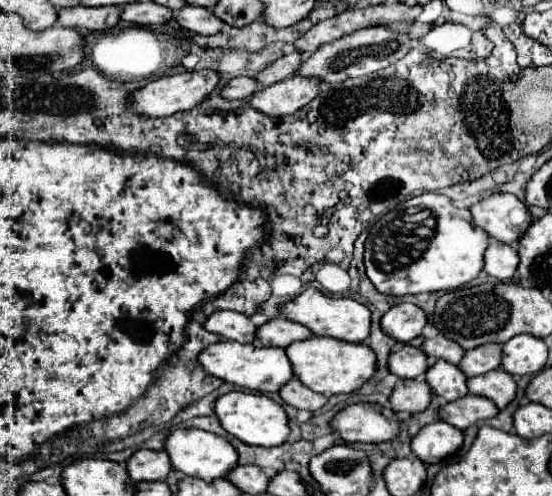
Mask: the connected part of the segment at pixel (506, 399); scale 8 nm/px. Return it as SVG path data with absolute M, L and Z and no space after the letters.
M493 369L485 375L467 379L467 387L473 395L483 395L487 399L493 399L499 409L505 409L517 395L515 379L501 369Z

